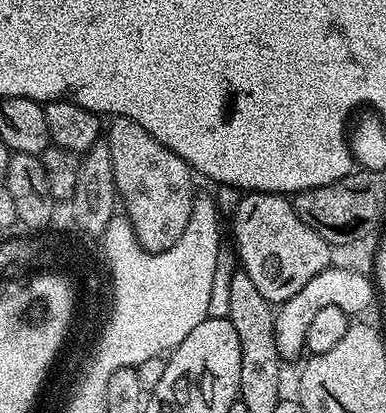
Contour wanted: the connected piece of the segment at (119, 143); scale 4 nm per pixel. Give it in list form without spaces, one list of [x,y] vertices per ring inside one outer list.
[[[116,117],[110,123],[112,124],[111,130],[108,133],[106,130],[105,143],[111,152],[115,191],[121,198],[122,212],[131,222],[131,229],[135,232],[136,241],[148,253],[165,251],[169,247],[173,247],[173,243],[177,243],[177,239],[181,239],[181,235],[185,235],[185,231],[189,227],[189,215],[193,211],[193,203],[197,196],[193,170],[185,163],[185,159],[181,159],[161,143],[157,143],[157,139],[153,139],[153,135],[149,135],[140,125],[133,123],[127,117]]]

